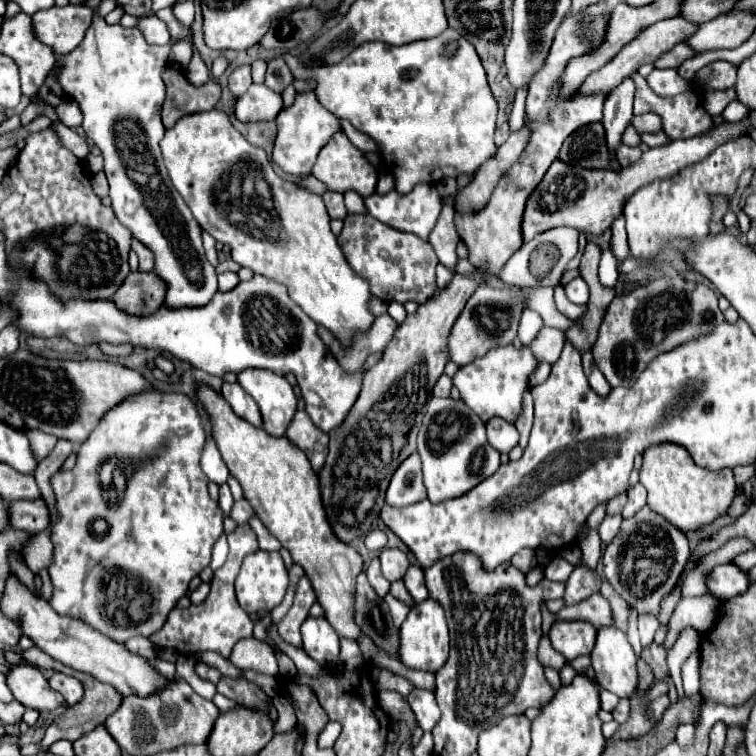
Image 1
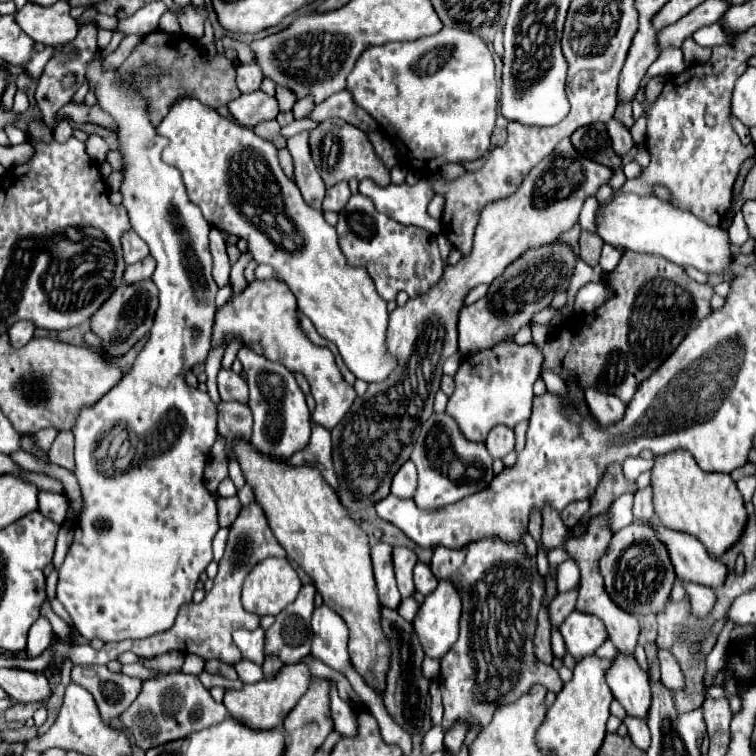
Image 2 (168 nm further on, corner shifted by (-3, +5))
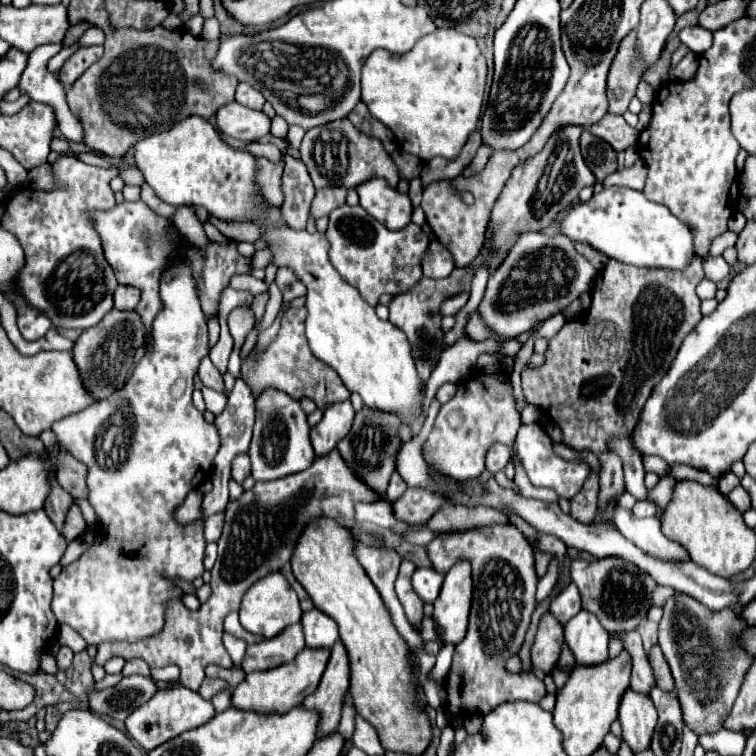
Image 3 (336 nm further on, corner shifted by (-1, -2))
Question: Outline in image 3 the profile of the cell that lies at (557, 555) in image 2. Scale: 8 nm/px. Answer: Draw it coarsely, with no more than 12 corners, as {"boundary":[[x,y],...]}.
{"boundary":[[575,559],[583,609],[611,635],[633,631],[657,583],[623,559]]}

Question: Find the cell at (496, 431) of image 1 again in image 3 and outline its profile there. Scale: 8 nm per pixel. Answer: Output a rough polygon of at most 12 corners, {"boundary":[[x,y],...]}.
{"boundary":[[491,445],[485,461],[491,475],[503,471],[513,449]]}

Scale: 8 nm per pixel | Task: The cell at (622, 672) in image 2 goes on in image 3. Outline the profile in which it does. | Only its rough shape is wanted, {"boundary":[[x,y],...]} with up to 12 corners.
{"boundary":[[625,691],[619,707],[623,741],[649,749],[657,709],[649,697]]}

